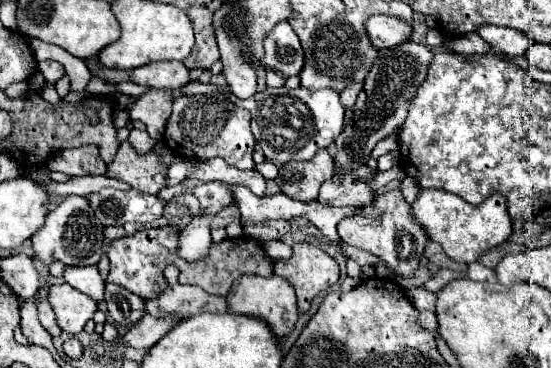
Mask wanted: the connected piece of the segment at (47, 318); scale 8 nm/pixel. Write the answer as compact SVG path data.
M37 298L37 308L39 308L39 322L43 324L43 328L45 328L51 336L59 336L59 334L61 334L61 328L59 328L57 322L55 322L55 314L53 314L49 302Z

